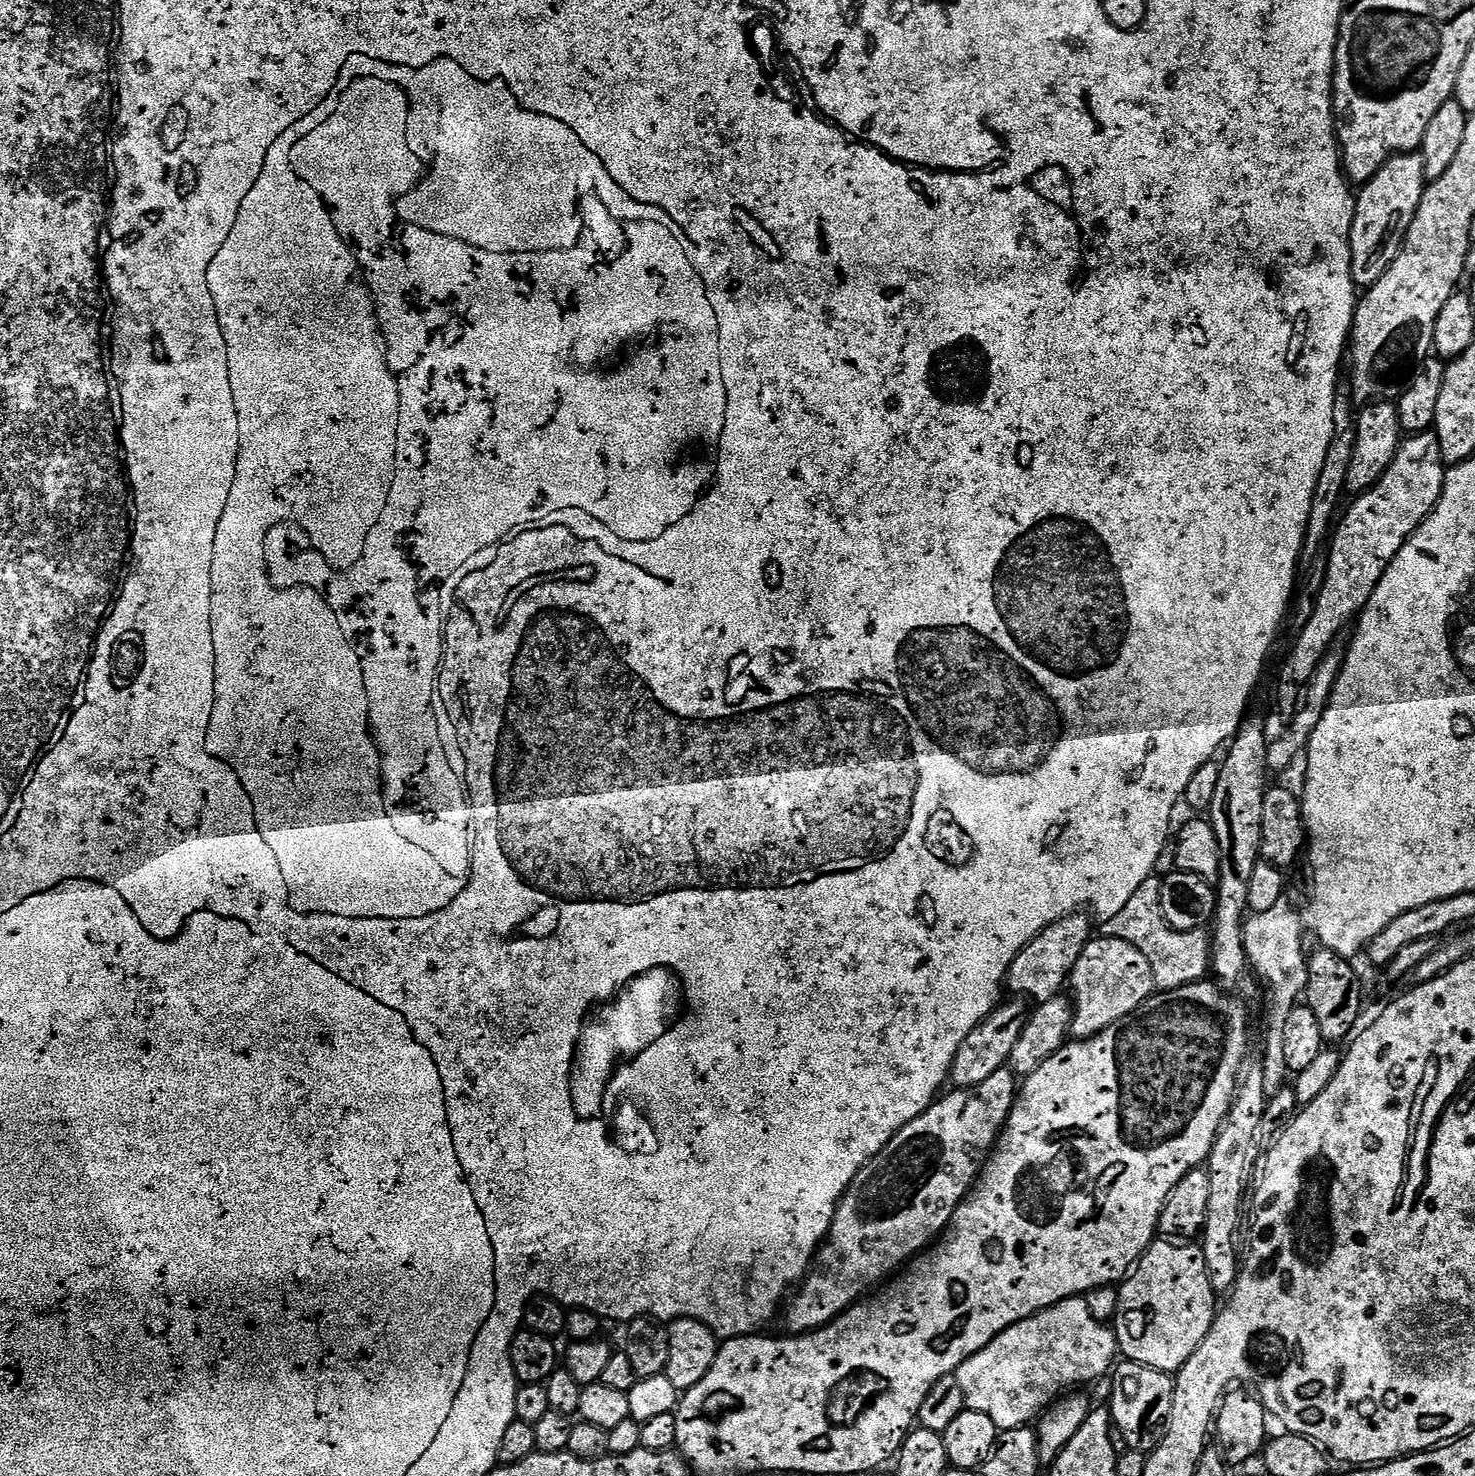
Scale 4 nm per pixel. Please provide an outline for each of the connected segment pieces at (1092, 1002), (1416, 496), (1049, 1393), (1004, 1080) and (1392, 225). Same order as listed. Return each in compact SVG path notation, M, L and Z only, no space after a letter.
M1097 935L1082 950L1070 977L1070 988L1076 991L1071 1035L1088 1040L1137 1012L1153 996L1155 980L1142 950L1116 937Z
M1429 430L1409 435L1407 438L1401 439L1400 448L1394 454L1394 462L1390 462L1386 474L1382 474L1382 478L1371 490L1359 493L1353 499L1356 501L1349 506L1348 513L1346 513L1346 508L1343 515L1339 517L1326 548L1328 569L1323 569L1324 581L1320 591L1314 596L1316 601L1314 614L1310 614L1310 622L1306 622L1303 630L1295 633L1296 641L1292 644L1292 653L1289 654L1288 661L1285 662L1284 669L1280 672L1280 708L1282 711L1288 712L1287 714L1295 713L1297 703L1302 696L1302 689L1318 670L1326 653L1339 641L1336 639L1339 638L1340 632L1349 631L1350 625L1366 606L1370 594L1374 594L1382 574L1386 574L1390 562L1394 562L1398 550L1402 550L1404 543L1420 529L1420 523L1434 511L1444 489L1445 471L1446 465L1435 431Z
M1071 1296L1010 1326L982 1350L978 1350L978 1354L962 1362L954 1374L958 1378L958 1386L962 1386L967 1411L986 1414L996 1429L1003 1430L1031 1425L1065 1393L1075 1389L1072 1388L1075 1384L1088 1384L1091 1380L1102 1379L1104 1375L1107 1377L1117 1360L1115 1331L1107 1323L1100 1323L1098 1318L1094 1318L1084 1298Z
M1005 1066L998 1069L996 1073L991 1074L990 1078L984 1082L979 1082L978 1085L968 1088L957 1087L953 1091L954 1092L950 1093L949 1096L947 1096L947 1094L941 1095L921 1116L914 1118L914 1122L907 1124L907 1126L904 1127L874 1159L869 1160L868 1163L864 1165L864 1169L854 1178L854 1182L850 1182L850 1186L844 1191L844 1196L840 1199L840 1205L836 1208L836 1213L832 1219L832 1225L830 1226L828 1235L825 1236L824 1243L821 1244L820 1249L816 1251L812 1266L808 1269L807 1276L804 1277L802 1283L799 1285L798 1291L800 1291L800 1293L798 1293L796 1297L793 1295L791 1299L787 1301L786 1311L783 1313L783 1316L785 1315L784 1324L788 1327L785 1329L787 1329L789 1333L799 1334L801 1332L813 1332L815 1328L820 1328L824 1324L829 1324L835 1316L843 1314L844 1311L852 1304L855 1304L857 1300L865 1299L873 1289L883 1285L893 1274L899 1273L909 1261L925 1251L925 1249L943 1233L944 1229L948 1227L948 1224L952 1221L954 1210L958 1210L960 1203L962 1203L962 1201L967 1198L968 1193L971 1192L973 1184L976 1183L976 1177L979 1176L990 1153L995 1149L996 1142L1000 1139L1000 1133L1004 1131L1004 1123L1007 1122L1010 1110L1016 1101L1018 1080L1011 1067Z
M1415 151L1390 157L1380 167L1378 174L1374 174L1374 178L1370 178L1367 184L1359 189L1348 243L1352 280L1357 289L1373 288L1378 278L1382 278L1382 274L1390 270L1394 258L1398 258L1410 230L1410 222L1414 222L1414 214L1422 202L1425 187L1424 157L1419 151Z

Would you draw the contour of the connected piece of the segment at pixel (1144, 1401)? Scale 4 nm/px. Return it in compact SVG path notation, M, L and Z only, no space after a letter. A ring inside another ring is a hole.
M1120 1362L1115 1365L1111 1380L1110 1415L1113 1425L1118 1430L1122 1430L1123 1437L1126 1438L1132 1450L1151 1449L1157 1443L1157 1433L1168 1423L1176 1389L1173 1377L1167 1372L1159 1372L1150 1366Z

